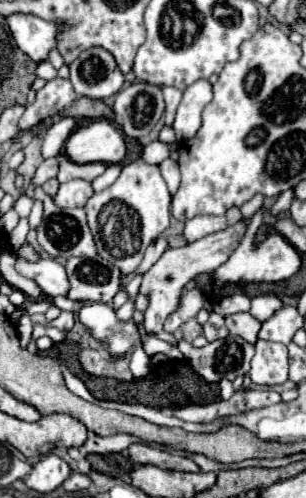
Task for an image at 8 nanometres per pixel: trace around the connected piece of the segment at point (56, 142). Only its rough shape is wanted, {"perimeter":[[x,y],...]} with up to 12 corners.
{"perimeter":[[63,117],[43,141],[43,157],[55,157],[79,121]]}

